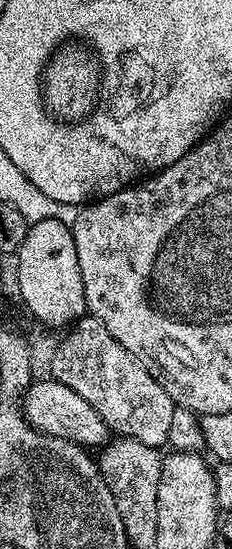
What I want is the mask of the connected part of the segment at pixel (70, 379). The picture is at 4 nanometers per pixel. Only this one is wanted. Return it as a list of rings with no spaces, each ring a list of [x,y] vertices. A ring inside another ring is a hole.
[[[86,314],[72,324],[64,335],[65,340],[53,351],[52,378],[75,389],[75,393],[79,393],[79,397],[83,397],[83,401],[87,401],[87,405],[91,405],[91,409],[103,417],[114,436],[143,441],[143,445],[158,449],[164,448],[164,443],[169,439],[169,430],[173,427],[175,412],[171,397],[167,397],[167,389],[163,389],[163,385],[159,385],[159,381],[155,381],[155,377],[143,369],[141,362],[131,357],[131,353],[127,353],[127,349],[123,349],[115,337],[111,337],[111,333],[107,333],[107,325],[103,325],[103,321],[95,316]]]

